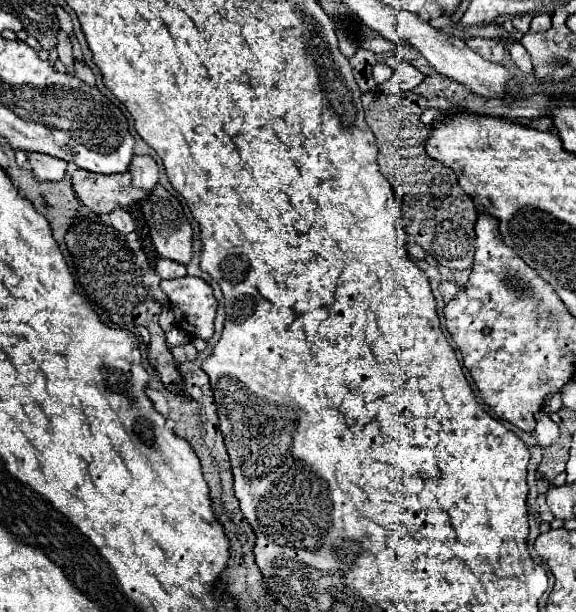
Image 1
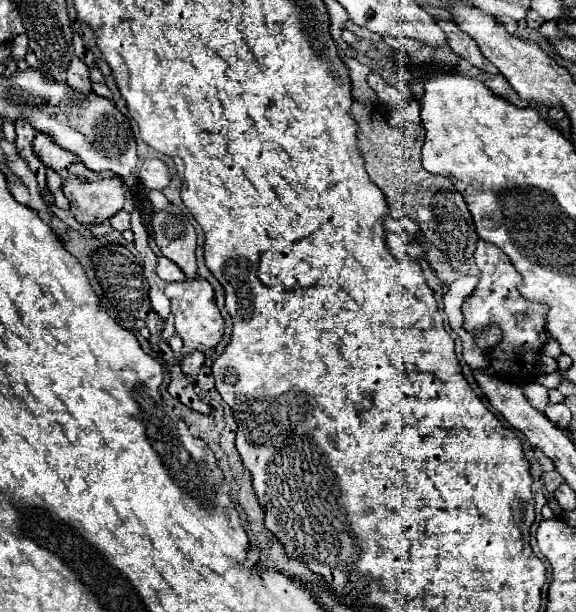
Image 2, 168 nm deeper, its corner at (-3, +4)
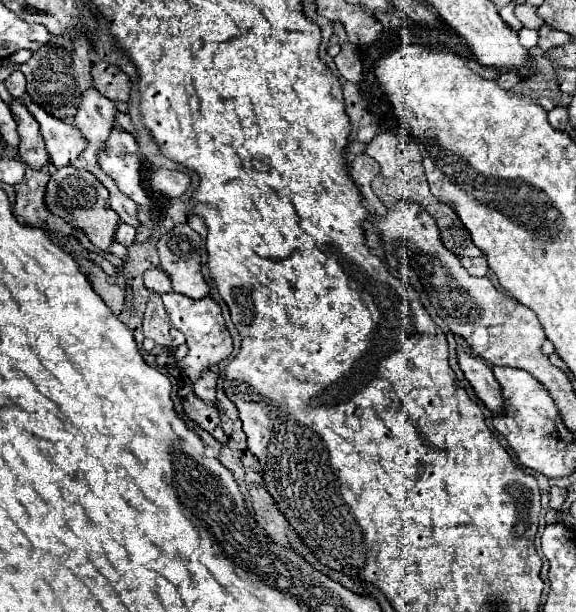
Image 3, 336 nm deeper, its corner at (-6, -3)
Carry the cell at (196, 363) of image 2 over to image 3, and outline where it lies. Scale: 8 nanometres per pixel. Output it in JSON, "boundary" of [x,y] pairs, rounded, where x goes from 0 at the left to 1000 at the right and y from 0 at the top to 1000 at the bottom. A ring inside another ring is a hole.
{"boundary":[[[356,606],[356,613],[349,613],[342,626],[335,626],[335,642],[342,642],[352,655],[370,658],[373,655],[373,623],[377,623],[377,613],[370,606]]]}

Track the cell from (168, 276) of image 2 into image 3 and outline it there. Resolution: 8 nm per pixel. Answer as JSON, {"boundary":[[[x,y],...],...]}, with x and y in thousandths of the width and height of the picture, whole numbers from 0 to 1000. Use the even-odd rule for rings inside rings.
{"boundary":[[[266,436],[266,440],[252,443],[248,456],[252,456],[255,472],[262,472],[269,479],[293,479],[293,475],[300,475],[300,466],[297,466],[293,453],[286,453],[283,440],[276,440],[276,436]]]}

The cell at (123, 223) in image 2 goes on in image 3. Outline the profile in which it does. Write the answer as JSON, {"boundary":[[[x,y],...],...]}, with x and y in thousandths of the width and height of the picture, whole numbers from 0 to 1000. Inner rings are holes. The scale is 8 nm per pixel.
{"boundary":[[[207,364],[203,381],[200,381],[200,391],[203,391],[210,400],[224,404],[224,400],[234,394],[234,381],[238,381],[238,377],[234,377],[227,368],[220,368],[220,364]]]}

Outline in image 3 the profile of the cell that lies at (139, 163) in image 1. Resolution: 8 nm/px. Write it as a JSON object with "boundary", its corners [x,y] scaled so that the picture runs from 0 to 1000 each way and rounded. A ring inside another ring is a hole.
{"boundary":[[[269,276],[262,286],[262,309],[283,315],[290,322],[314,322],[328,306],[328,289],[314,279],[297,276]]]}

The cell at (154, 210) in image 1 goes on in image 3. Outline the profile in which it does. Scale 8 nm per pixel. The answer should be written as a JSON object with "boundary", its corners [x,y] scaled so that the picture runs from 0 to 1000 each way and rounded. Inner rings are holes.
{"boundary":[[[304,368],[273,394],[280,440],[297,453],[300,475],[332,489],[363,482],[363,469],[349,449],[349,387],[328,368]]]}

